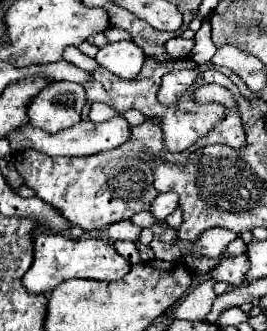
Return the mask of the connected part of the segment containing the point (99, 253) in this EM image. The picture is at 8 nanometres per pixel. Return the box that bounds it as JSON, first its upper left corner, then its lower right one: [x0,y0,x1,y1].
[23,233,131,293]

